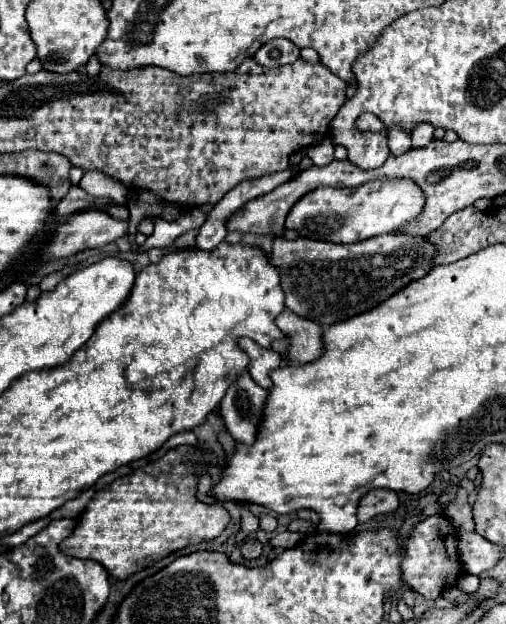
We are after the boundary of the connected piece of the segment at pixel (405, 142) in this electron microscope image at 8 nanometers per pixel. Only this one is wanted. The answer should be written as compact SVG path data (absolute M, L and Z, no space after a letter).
M394 125L386 131L386 139L388 139L388 147L390 147L390 153L402 153L402 151L408 151L412 147L412 139L410 139L410 133L400 127L400 125Z

